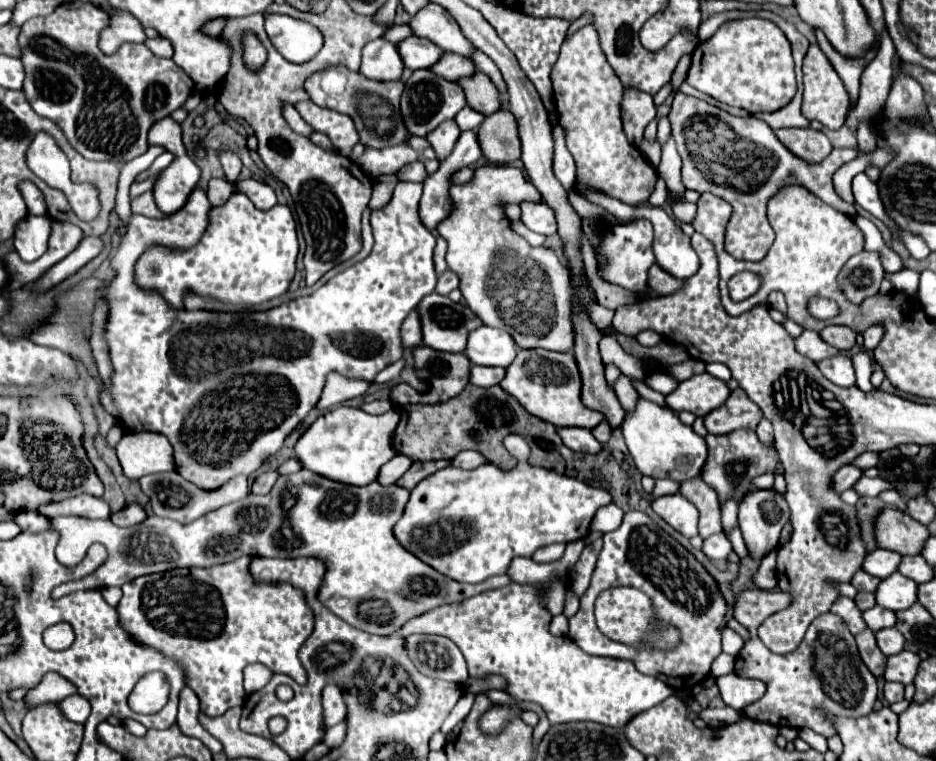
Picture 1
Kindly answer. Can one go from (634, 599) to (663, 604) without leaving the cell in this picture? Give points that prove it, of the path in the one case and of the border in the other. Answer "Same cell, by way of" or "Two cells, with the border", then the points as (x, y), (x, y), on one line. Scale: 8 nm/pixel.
Two cells, with the border (658, 623), (654, 606), (652, 606), (646, 594), (637, 588), (619, 587)

